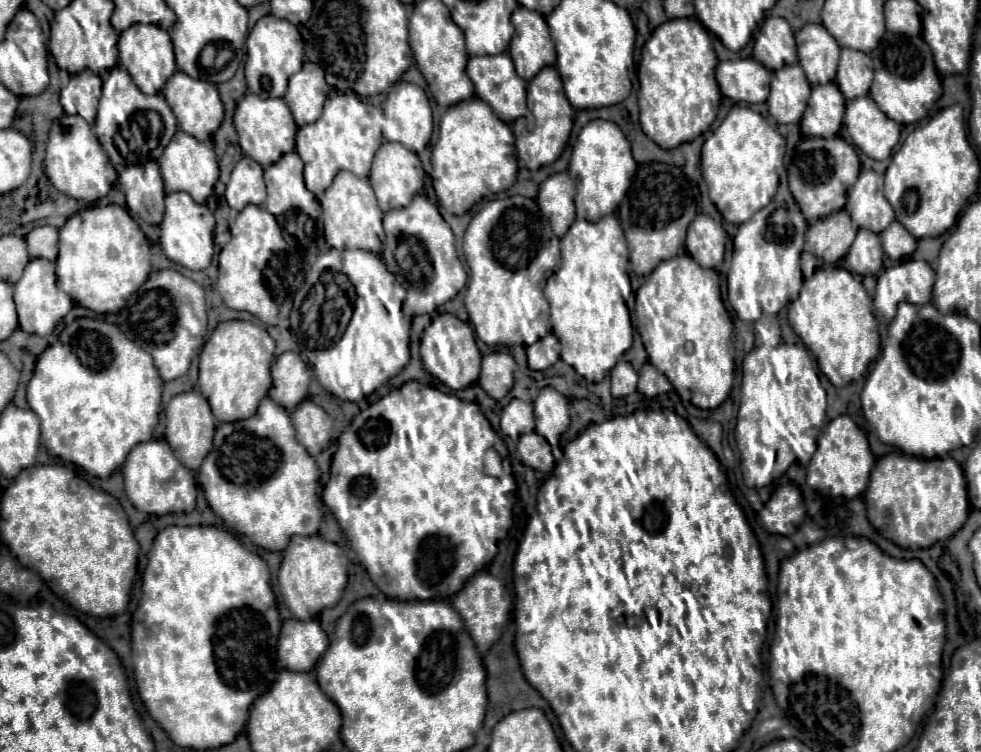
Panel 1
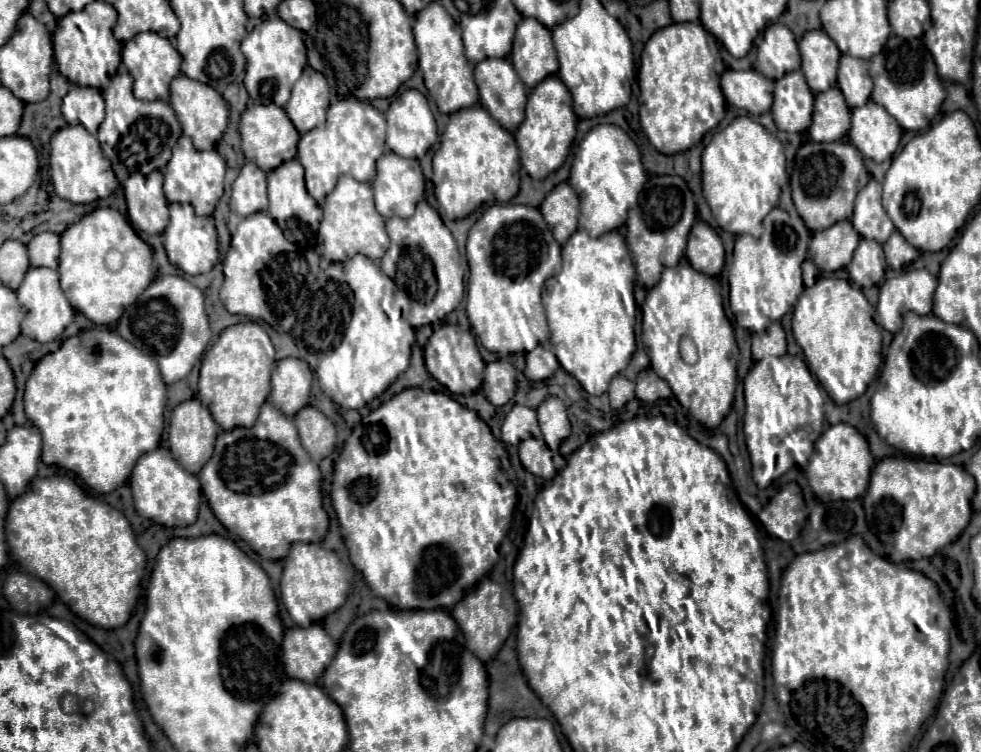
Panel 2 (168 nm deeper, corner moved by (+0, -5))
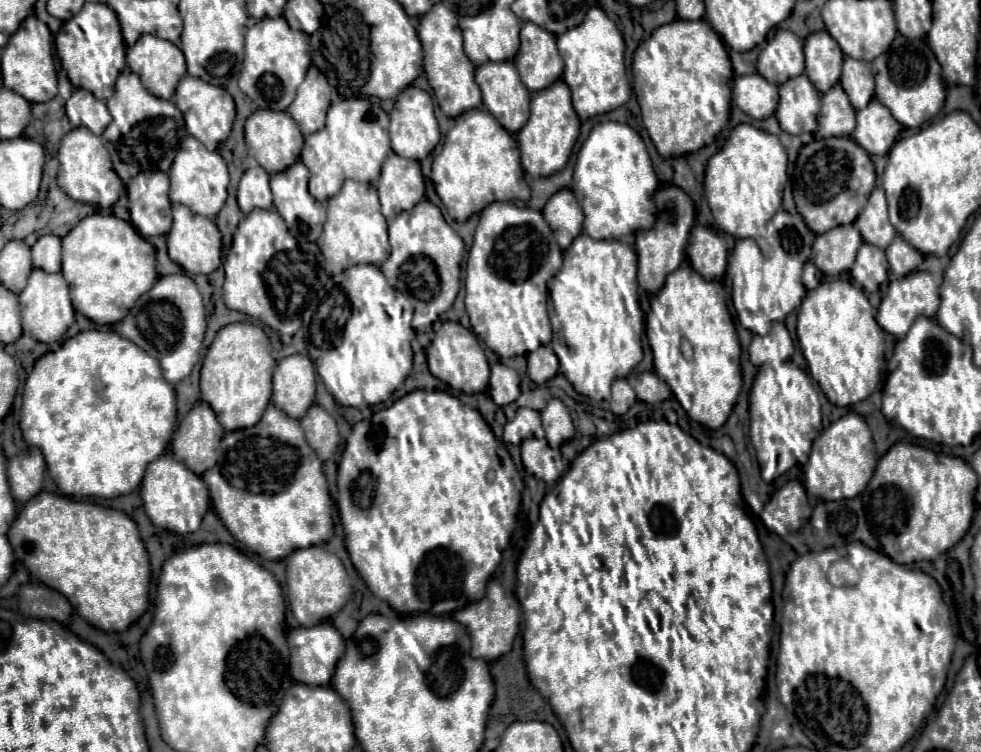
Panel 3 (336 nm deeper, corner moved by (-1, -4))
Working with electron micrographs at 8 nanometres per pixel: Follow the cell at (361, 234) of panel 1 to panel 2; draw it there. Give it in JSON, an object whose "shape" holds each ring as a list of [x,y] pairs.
{"shape":[[[342,175],[334,187],[334,191],[326,197],[324,203],[324,219],[320,223],[320,237],[324,243],[322,257],[330,263],[346,261],[354,255],[366,255],[368,259],[382,259],[382,255],[390,247],[390,239],[384,229],[384,219],[378,215],[374,207],[374,197],[370,191],[370,183],[360,183],[350,175]]]}

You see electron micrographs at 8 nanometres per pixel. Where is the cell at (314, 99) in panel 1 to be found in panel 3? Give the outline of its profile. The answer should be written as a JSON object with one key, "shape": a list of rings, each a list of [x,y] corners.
{"shape":[[[311,66],[303,84],[297,88],[297,96],[287,108],[289,116],[299,124],[305,136],[321,130],[325,126],[327,108],[329,108],[331,86],[327,78]]]}

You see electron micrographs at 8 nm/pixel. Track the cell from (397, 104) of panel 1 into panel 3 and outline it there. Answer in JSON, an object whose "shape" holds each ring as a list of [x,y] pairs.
{"shape":[[[409,86],[405,88],[399,96],[397,102],[389,114],[391,118],[391,126],[389,126],[389,136],[391,136],[391,148],[395,150],[395,154],[403,156],[403,158],[413,158],[413,160],[423,160],[427,158],[427,154],[439,144],[441,140],[441,132],[439,132],[439,124],[435,120],[433,114],[433,102],[429,98],[429,94],[421,88]]]}

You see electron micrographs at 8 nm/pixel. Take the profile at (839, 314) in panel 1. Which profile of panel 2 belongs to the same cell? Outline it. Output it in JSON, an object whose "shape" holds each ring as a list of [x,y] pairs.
{"shape":[[[818,279],[814,287],[804,289],[794,307],[792,333],[796,343],[804,351],[810,371],[838,405],[858,399],[868,389],[870,381],[876,377],[882,365],[882,333],[880,327],[874,323],[874,307],[866,301],[864,293],[846,279]]]}

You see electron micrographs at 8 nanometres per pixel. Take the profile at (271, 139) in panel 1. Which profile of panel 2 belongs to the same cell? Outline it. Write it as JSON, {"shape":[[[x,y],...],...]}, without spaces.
{"shape":[[[252,105],[242,113],[240,119],[240,135],[242,135],[242,151],[248,161],[258,163],[264,171],[272,171],[274,167],[290,161],[296,157],[296,147],[300,133],[288,119],[286,111],[278,105]]]}

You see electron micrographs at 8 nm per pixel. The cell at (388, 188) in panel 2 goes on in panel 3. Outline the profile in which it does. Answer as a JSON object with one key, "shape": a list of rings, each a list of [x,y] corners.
{"shape":[[[389,154],[389,158],[383,162],[381,176],[377,180],[377,192],[385,218],[411,210],[417,202],[423,200],[425,194],[419,162]]]}

